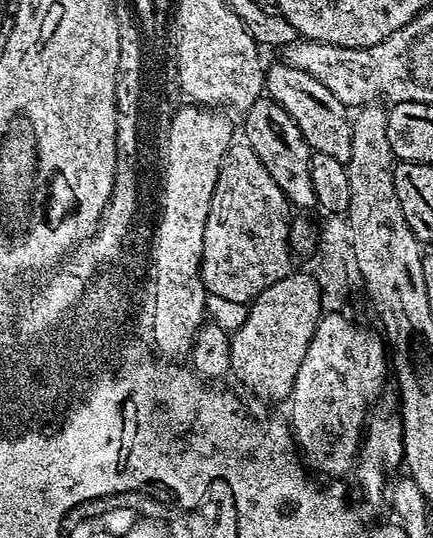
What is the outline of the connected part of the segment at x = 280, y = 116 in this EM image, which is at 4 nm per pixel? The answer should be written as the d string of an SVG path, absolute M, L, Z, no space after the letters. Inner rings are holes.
M260 98L252 102L242 113L245 142L261 158L261 166L269 170L269 178L281 186L288 205L299 210L311 210L317 201L311 181L311 157L313 152L298 129L296 122L277 101ZM312 207L312 208L311 208Z

